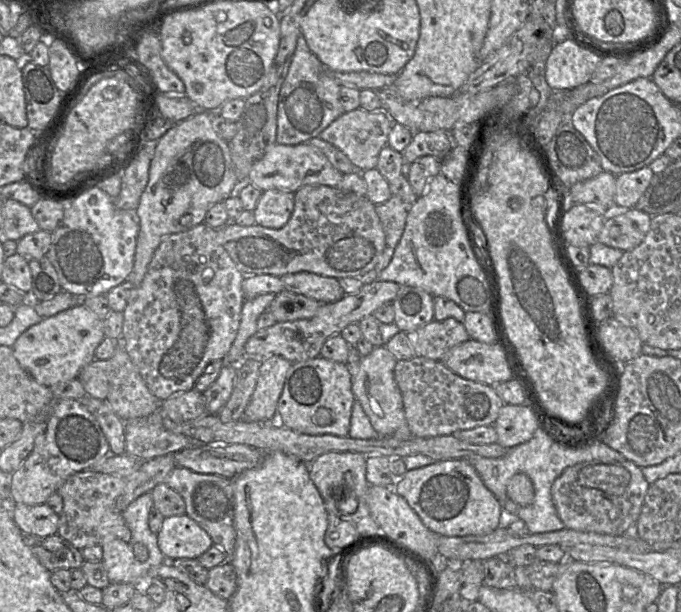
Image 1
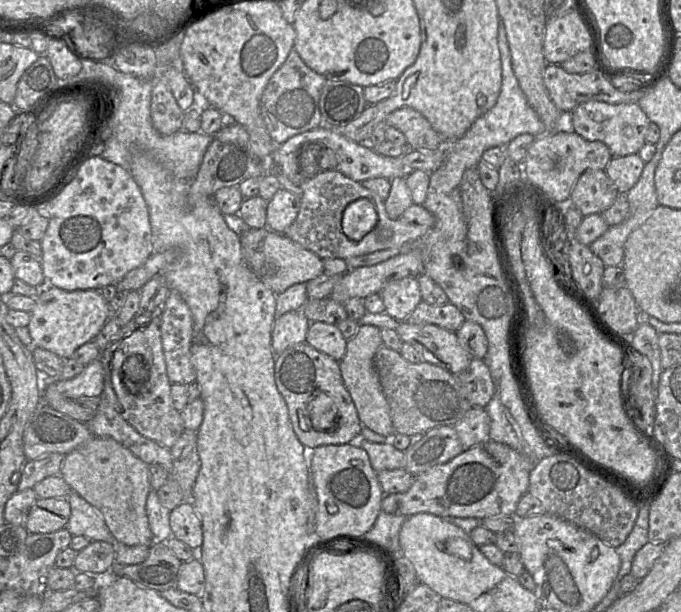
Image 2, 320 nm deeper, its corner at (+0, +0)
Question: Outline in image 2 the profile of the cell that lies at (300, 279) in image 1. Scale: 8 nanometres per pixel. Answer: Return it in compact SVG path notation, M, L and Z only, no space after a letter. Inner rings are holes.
M267 227L248 228L239 234L239 240L248 268L276 295L294 284L307 283L324 272L323 260L318 255Z

